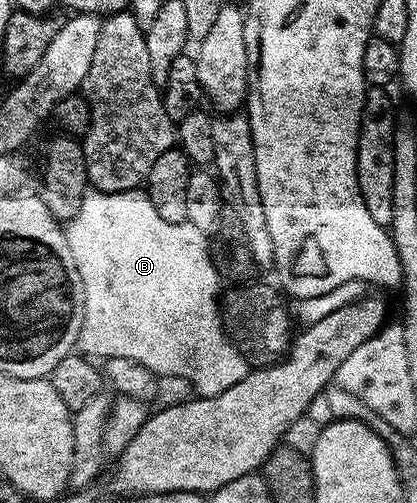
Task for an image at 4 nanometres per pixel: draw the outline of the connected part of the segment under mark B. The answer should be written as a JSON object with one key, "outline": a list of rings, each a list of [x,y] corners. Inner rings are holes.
{"outline":[[[100,190],[88,192],[83,197],[81,208],[77,216],[73,216],[66,223],[69,248],[73,252],[73,260],[77,264],[77,272],[81,276],[83,285],[83,327],[79,333],[78,349],[86,357],[92,360],[106,360],[109,358],[124,358],[125,360],[137,360],[137,364],[145,364],[149,372],[163,378],[184,378],[192,382],[199,392],[218,392],[237,384],[245,377],[249,369],[246,360],[237,352],[237,348],[227,338],[223,331],[223,319],[221,317],[221,279],[219,271],[215,269],[215,263],[211,261],[208,235],[197,232],[193,224],[185,222],[170,222],[161,220],[157,208],[148,200],[146,193],[139,190],[126,190],[116,194],[106,194]]]}

